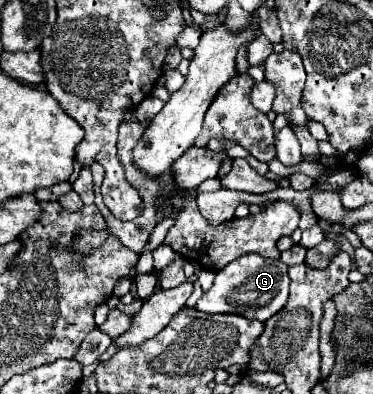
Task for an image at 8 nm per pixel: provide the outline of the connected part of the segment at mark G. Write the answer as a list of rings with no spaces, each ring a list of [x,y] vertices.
[[[255,253],[243,255],[217,271],[213,287],[207,293],[203,293],[195,309],[205,313],[235,313],[247,319],[267,321],[271,315],[281,311],[287,301],[289,295],[287,269],[289,265],[281,263],[279,259],[265,259]]]

